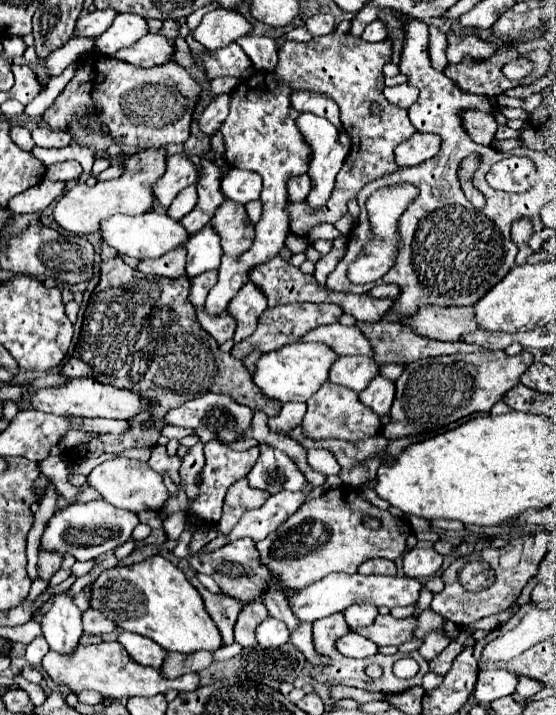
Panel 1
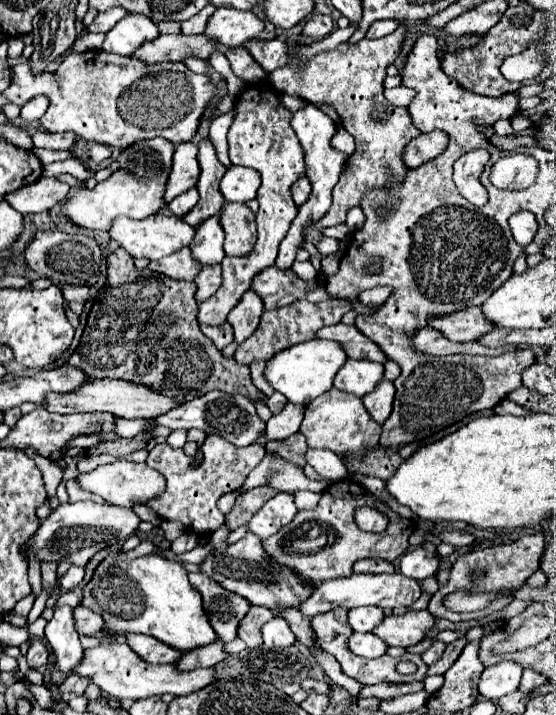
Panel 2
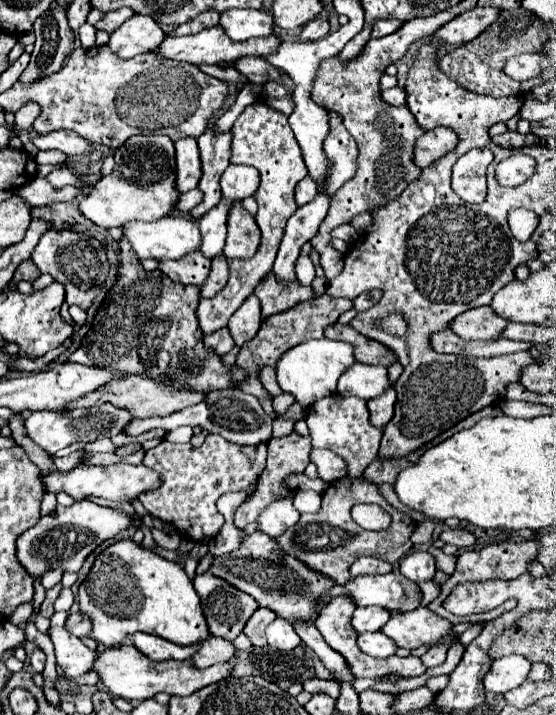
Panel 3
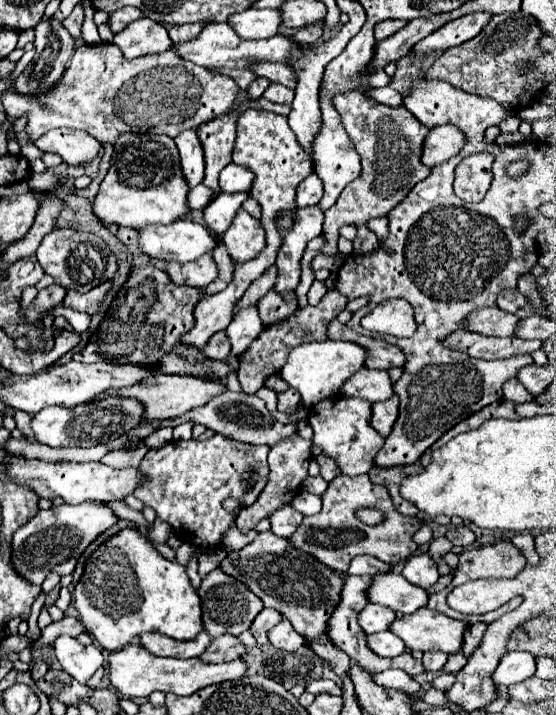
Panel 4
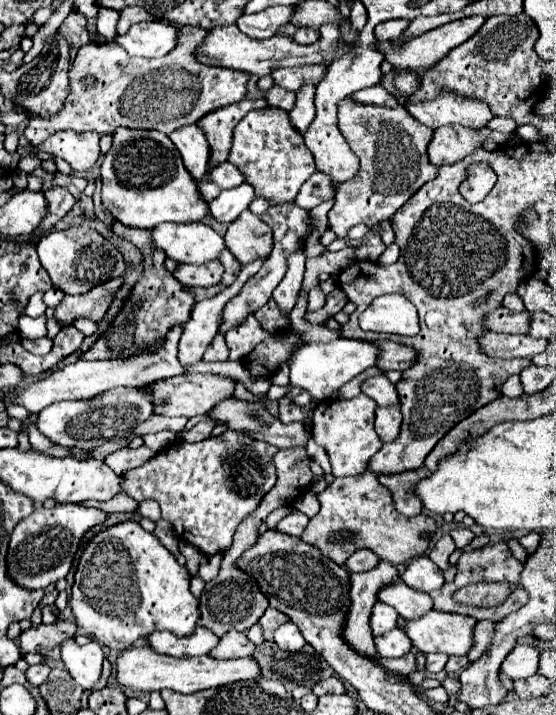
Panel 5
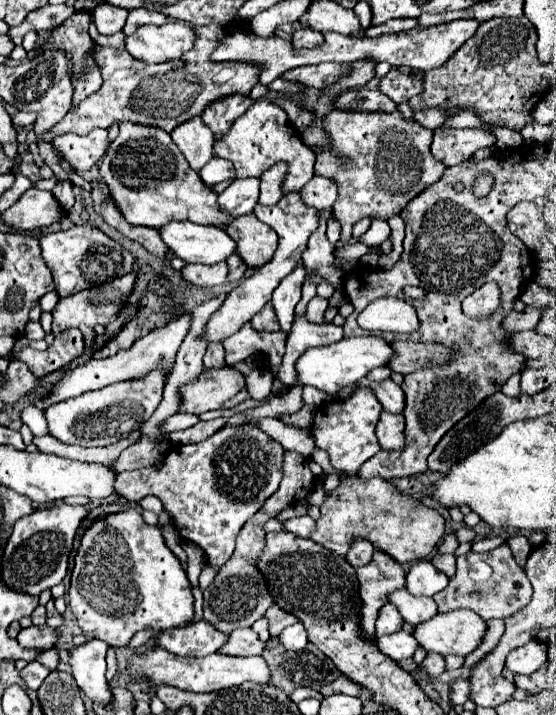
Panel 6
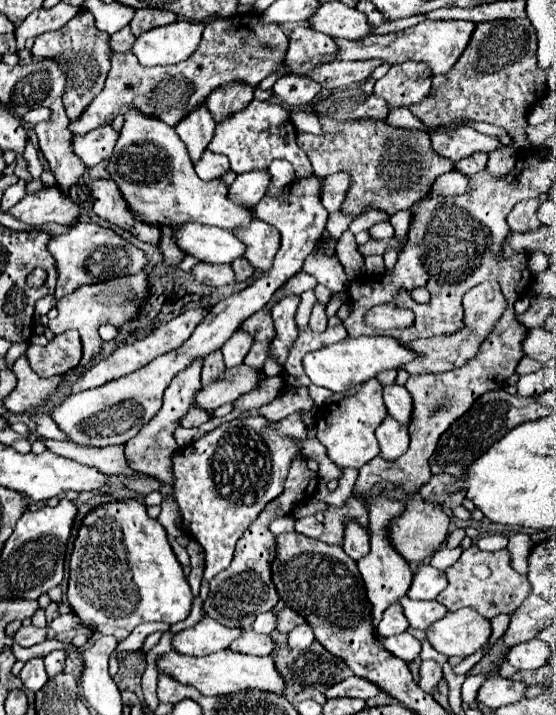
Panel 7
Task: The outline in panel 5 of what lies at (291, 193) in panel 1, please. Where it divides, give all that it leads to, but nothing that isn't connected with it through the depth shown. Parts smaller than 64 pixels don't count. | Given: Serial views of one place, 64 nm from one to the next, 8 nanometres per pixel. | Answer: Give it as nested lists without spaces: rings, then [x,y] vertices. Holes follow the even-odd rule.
[[[316,172],[314,176],[310,176],[304,186],[300,188],[298,196],[296,196],[296,204],[300,208],[306,208],[306,210],[312,210],[316,208],[318,204],[326,202],[326,200],[332,200],[334,198],[334,186],[332,182],[328,180],[328,176],[324,176],[322,172]]]

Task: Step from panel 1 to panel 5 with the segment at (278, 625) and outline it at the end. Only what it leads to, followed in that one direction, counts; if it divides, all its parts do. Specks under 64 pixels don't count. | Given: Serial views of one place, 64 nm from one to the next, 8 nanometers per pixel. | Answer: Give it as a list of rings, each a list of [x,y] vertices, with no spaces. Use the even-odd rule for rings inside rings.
[[[292,622],[282,624],[282,626],[276,630],[274,642],[276,642],[282,650],[288,650],[288,652],[298,652],[298,650],[306,644],[304,636],[300,636],[296,624],[292,624]]]

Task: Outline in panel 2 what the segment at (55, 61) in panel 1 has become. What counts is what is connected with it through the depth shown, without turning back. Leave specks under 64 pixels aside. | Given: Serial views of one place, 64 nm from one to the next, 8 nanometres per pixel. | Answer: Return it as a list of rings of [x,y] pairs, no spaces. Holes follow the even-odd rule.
[[[88,34],[86,38],[78,38],[65,55],[80,53],[82,50],[100,50],[102,42],[104,42],[104,34]]]

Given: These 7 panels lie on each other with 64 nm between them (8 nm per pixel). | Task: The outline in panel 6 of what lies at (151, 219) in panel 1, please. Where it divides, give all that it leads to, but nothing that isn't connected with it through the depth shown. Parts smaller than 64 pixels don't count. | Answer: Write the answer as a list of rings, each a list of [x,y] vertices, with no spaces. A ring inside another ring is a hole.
[[[172,222],[160,228],[160,236],[166,242],[168,250],[186,262],[216,264],[236,254],[234,240],[226,234],[226,230],[216,226]]]

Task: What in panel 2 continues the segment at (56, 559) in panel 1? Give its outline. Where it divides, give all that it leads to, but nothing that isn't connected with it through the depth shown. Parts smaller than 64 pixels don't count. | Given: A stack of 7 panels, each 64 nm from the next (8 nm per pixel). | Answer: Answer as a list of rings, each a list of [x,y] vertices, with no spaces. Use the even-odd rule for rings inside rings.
[[[42,562],[42,584],[43,587],[49,592],[49,594],[53,594],[55,590],[56,582],[56,564],[52,564],[52,562]]]

